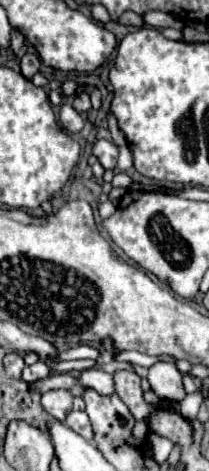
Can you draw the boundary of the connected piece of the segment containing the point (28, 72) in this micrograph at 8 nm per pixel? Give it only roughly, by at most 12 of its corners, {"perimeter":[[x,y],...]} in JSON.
{"perimeter":[[32,53],[20,59],[20,73],[32,79],[40,59]]}

